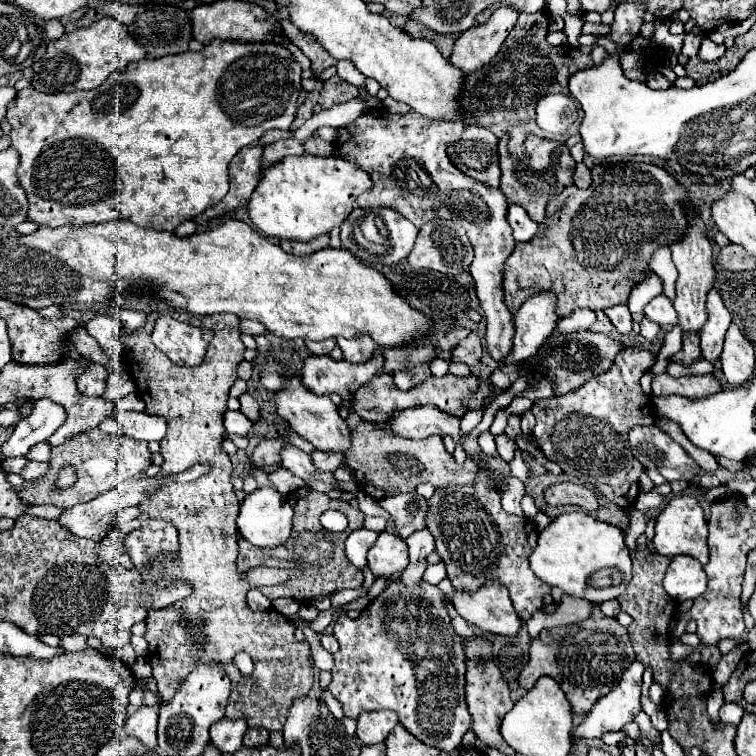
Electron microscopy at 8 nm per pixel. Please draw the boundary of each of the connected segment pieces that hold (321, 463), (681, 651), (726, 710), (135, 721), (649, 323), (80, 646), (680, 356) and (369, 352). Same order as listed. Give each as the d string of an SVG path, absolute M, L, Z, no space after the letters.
M317 450L311 454L311 458L321 472L335 472L335 468L345 460L345 456L337 456L337 452L333 454L333 452L317 452Z
M673 642L673 646L671 646L671 659L673 661L683 660L683 658L687 658L689 654L693 654L695 650L703 650L703 644L699 644L697 648L689 648L689 646L681 644L681 642Z
M723 704L721 710L719 710L719 718L723 722L733 722L733 724L739 724L743 714L745 714L745 710L741 706L737 706L737 704Z
M141 706L127 718L117 734L123 738L133 736L145 744L145 748L157 750L157 710L159 706Z
M647 316L641 320L641 336L647 338L647 340L655 340L657 338L657 332L659 332L659 324L655 324L653 320L649 320Z
M71 634L71 636L63 636L63 638L59 638L61 640L61 646L65 648L65 650L69 650L69 652L81 652L81 650L85 650L87 648L87 644L85 644L85 636L81 636L81 634Z
M683 336L683 348L673 354L669 360L679 364L693 364L701 358L699 354L699 336Z
M361 336L361 340L359 338L355 338L355 340L337 338L337 342L339 342L339 348L343 350L343 360L353 362L353 364L367 362L375 352L375 344L369 336Z

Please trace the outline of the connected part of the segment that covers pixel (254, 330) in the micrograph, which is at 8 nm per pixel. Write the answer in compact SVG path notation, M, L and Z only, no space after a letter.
M241 319L240 330L242 333L251 335L263 335L266 331L265 326L256 320Z

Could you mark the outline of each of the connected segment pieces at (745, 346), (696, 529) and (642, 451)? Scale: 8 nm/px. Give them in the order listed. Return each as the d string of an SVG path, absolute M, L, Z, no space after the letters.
M731 324L727 330L721 354L721 370L731 386L741 386L753 378L755 352L751 342L737 328L737 324Z
M679 494L679 496L675 496L675 498L671 498L667 502L667 506L663 508L663 512L657 518L655 536L653 536L653 548L655 548L657 554L667 556L667 558L675 558L679 554L685 554L685 556L697 558L701 564L709 562L707 526L705 526L703 508L699 506L697 498L693 498L689 494Z
M657 426L633 428L629 432L631 450L647 470L657 470L665 480L695 480L701 466Z

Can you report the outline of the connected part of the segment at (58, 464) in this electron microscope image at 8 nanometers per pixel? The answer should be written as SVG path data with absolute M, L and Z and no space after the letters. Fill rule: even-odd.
M91 428L89 432L81 432L73 438L69 438L69 442L63 442L63 444L51 448L47 474L43 474L41 480L35 482L35 486L25 482L25 486L19 490L19 496L25 504L53 504L59 508L71 508L75 504L81 504L81 502L95 498L97 494L107 492L109 488L117 486L121 480L138 475L152 464L151 457L152 454L147 448L147 442L133 440L131 436L125 436L125 434L113 436L113 434L103 432L101 428ZM67 464L77 470L79 478L77 478L75 486L71 486L67 490L53 490L53 482L57 478L57 472Z

